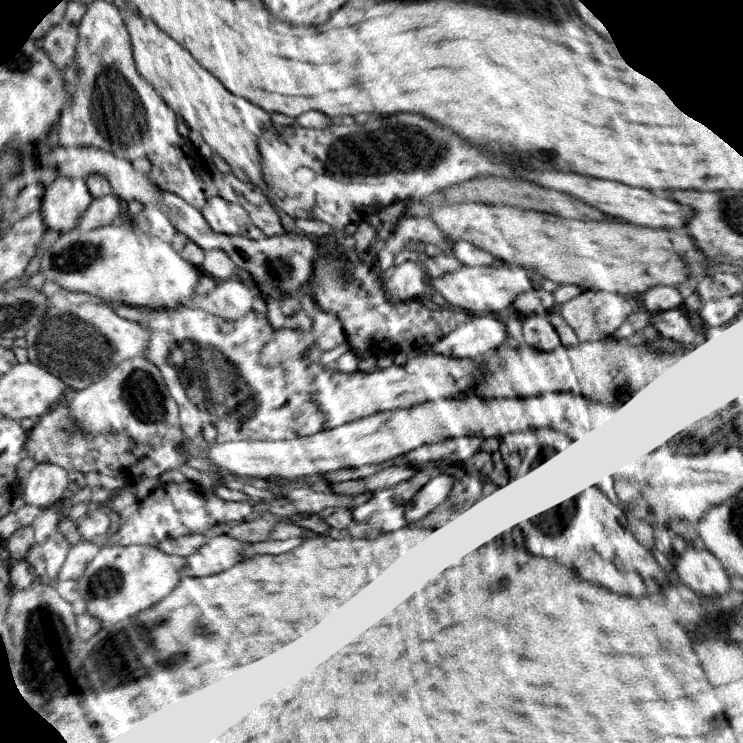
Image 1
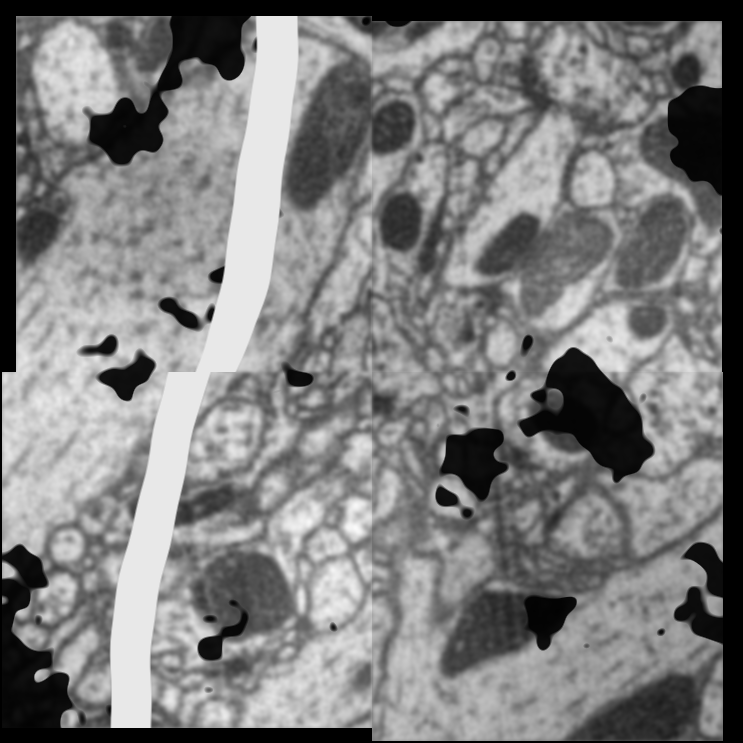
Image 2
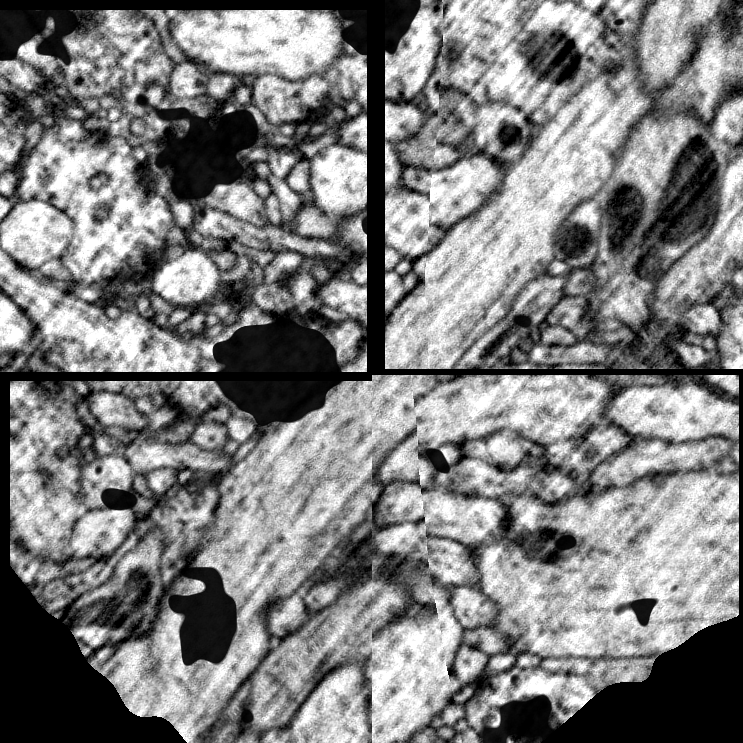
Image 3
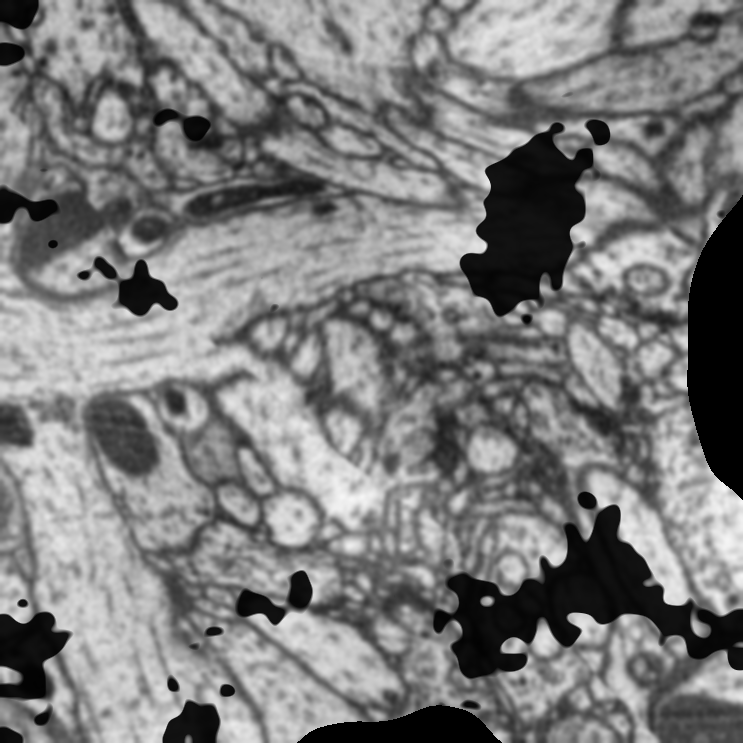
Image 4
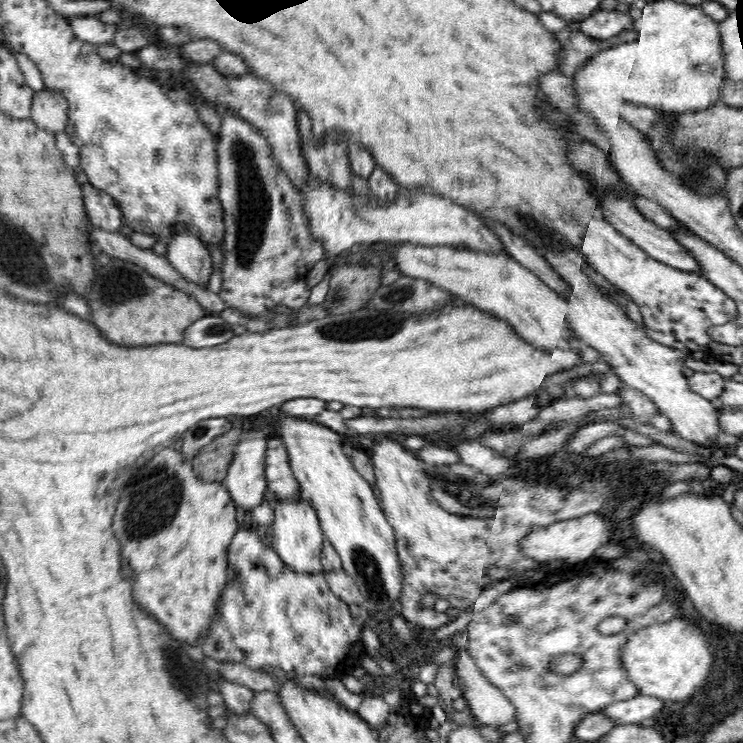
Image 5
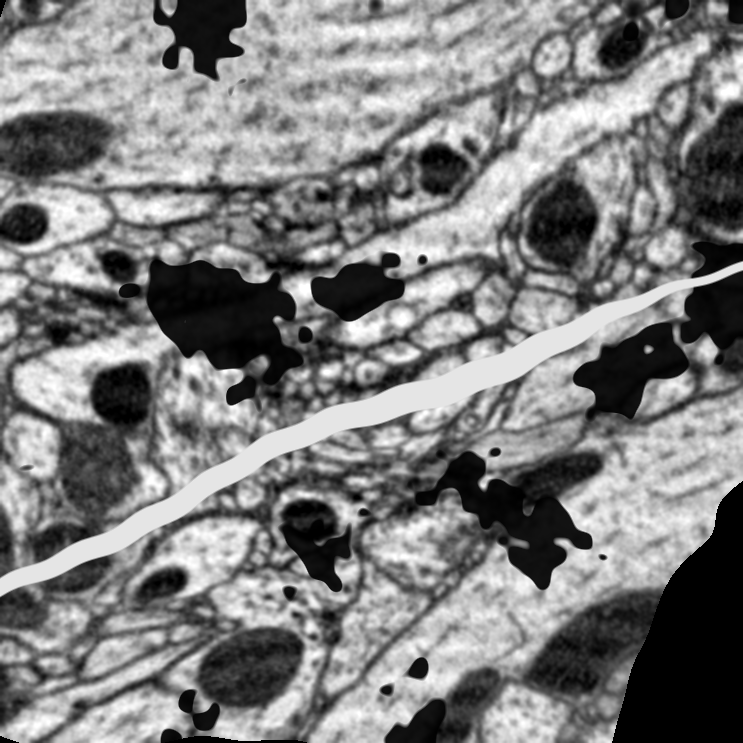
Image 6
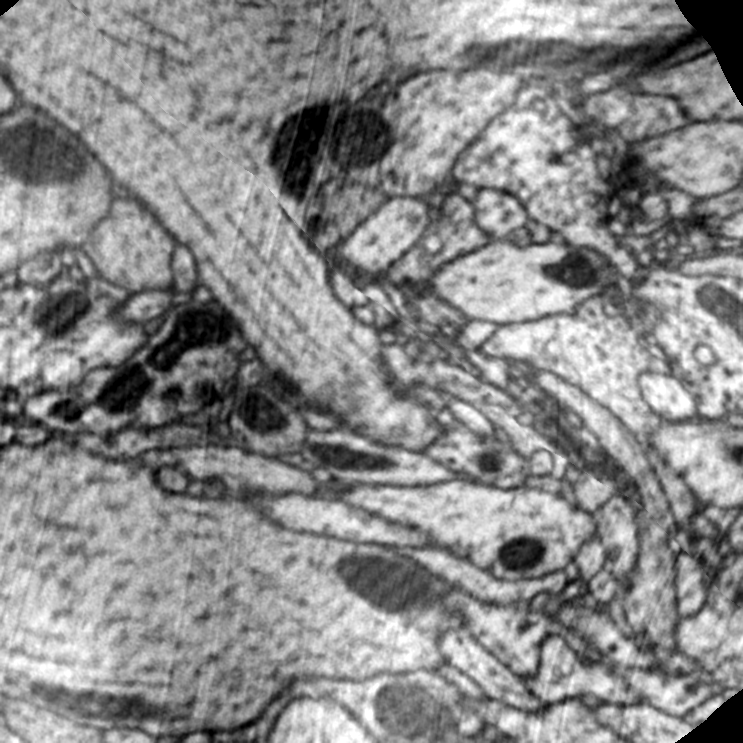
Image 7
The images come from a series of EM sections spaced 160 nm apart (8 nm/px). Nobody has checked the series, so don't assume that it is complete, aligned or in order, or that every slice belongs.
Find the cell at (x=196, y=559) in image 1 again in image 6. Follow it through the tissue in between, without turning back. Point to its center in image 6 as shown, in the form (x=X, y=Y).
(x=162, y=204)

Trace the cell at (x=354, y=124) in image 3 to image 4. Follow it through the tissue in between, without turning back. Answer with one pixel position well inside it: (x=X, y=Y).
(x=237, y=501)

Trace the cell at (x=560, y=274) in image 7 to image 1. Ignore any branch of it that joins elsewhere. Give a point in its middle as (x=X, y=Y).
(x=128, y=265)

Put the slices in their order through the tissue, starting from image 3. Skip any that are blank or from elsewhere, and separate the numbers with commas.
3, 4, 5, 7, 2, 6, 1

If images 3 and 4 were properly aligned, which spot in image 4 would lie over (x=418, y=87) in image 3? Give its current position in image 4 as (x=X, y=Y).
(x=211, y=519)

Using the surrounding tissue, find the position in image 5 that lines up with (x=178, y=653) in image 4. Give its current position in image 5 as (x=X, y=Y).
(x=171, y=729)

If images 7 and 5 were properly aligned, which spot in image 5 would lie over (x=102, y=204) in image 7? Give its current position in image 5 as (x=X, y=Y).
(x=102, y=302)

